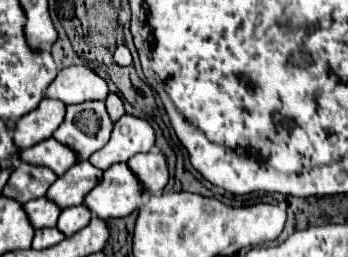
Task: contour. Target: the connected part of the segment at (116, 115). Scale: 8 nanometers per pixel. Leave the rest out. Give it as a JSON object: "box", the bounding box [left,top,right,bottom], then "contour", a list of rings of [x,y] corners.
{"box":[105,94,125,122],"contour":[[[109,94],[109,96],[105,98],[105,106],[107,106],[107,114],[109,114],[109,118],[111,118],[113,122],[117,122],[117,120],[125,114],[125,110],[123,110],[123,100],[121,100],[117,94]]]}

